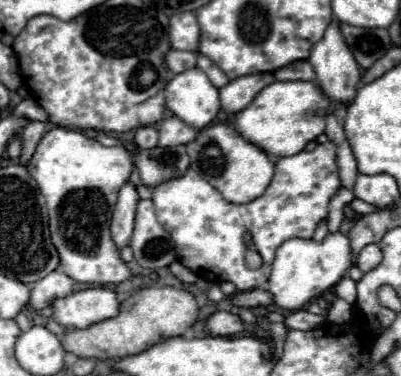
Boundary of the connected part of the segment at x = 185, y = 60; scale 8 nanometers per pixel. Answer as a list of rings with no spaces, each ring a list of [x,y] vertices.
[[[169,50],[165,56],[165,62],[169,66],[169,70],[183,72],[185,68],[193,68],[197,64],[197,52],[189,52],[189,50]]]

